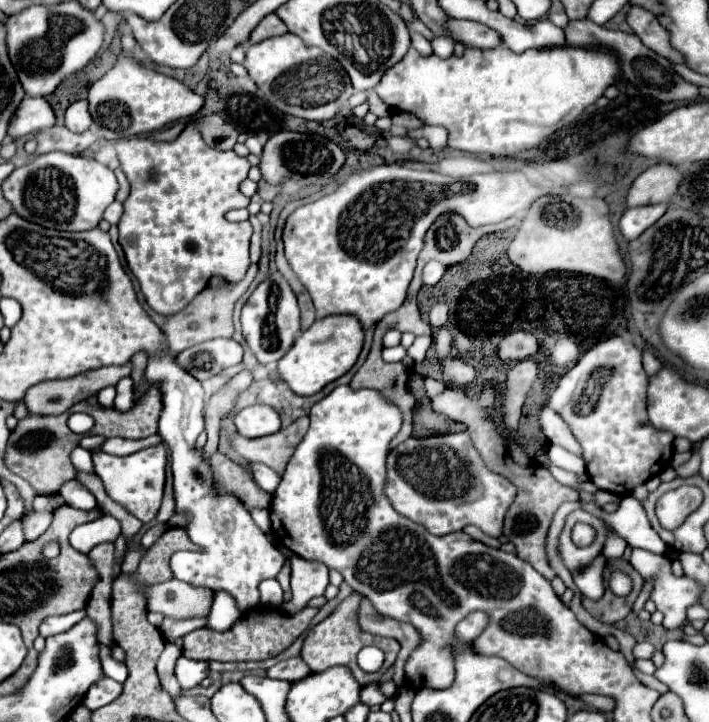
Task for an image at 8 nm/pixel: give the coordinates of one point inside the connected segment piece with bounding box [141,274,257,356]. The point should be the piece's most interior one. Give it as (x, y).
(209, 316)

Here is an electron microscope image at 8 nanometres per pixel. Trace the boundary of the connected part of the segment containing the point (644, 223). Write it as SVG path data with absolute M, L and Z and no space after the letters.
M651 204L651 206L637 206L627 208L619 220L619 232L625 240L639 238L649 226L653 226L667 210L667 204Z

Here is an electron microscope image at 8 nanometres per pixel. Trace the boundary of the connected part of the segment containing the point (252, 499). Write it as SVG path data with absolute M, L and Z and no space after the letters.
M213 454L211 466L213 466L213 472L215 472L217 480L221 482L221 486L227 492L235 494L245 506L249 506L249 508L253 508L253 506L267 508L269 506L269 494L263 492L241 466L227 460L223 454Z

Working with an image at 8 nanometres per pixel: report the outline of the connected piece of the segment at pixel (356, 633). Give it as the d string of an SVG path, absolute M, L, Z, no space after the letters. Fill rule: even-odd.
M353 592L349 598L345 598L339 608L329 616L325 618L321 624L317 624L315 628L309 630L307 638L305 638L305 644L303 644L303 650L301 650L301 658L305 660L305 664L311 668L311 672L323 672L331 666L337 666L337 664L343 664L343 666L349 666L355 680L365 686L365 684L378 682L383 672L395 662L397 654L399 654L399 644L397 640L393 638L383 638L383 636L369 636L369 632L361 632L361 628L357 626L357 604L361 604L361 596L357 592ZM365 646L377 646L385 652L385 662L383 662L383 668L375 674L367 674L359 668L357 664L357 652Z

